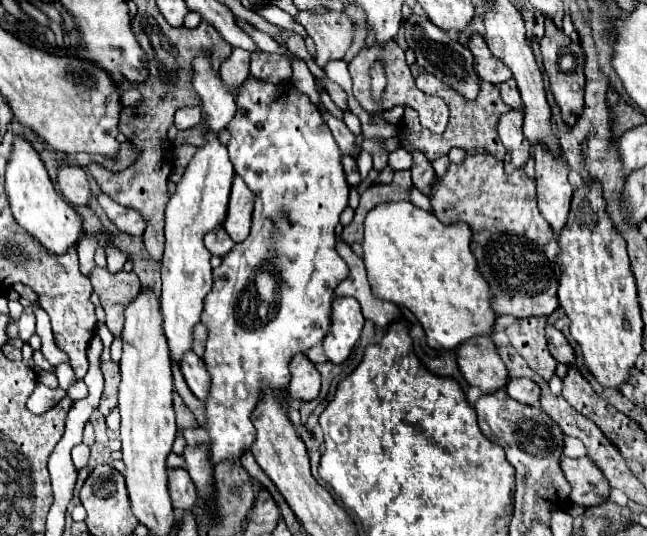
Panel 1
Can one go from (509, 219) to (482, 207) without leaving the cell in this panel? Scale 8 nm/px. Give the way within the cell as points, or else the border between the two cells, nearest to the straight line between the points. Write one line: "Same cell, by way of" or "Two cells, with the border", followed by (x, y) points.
Same cell, by way of (496, 213)

